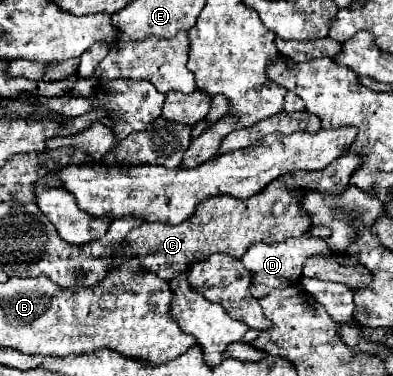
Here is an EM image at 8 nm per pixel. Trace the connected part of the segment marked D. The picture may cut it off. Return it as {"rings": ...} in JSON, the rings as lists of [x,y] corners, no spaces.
{"rings":[[[302,235],[296,239],[284,239],[280,243],[254,243],[242,257],[244,267],[252,273],[252,283],[250,283],[252,297],[262,299],[272,289],[288,287],[294,281],[298,281],[302,277],[302,267],[306,263],[306,259],[310,259],[314,255],[330,255],[330,247],[320,237]]]}

